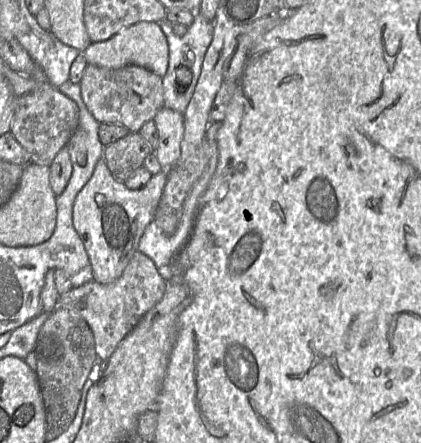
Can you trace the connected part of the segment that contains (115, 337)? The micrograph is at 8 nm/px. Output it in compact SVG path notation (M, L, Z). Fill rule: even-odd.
M136 251L118 279L108 284L92 280L82 286L73 287L59 296L58 306L86 320L95 338L97 356L107 361L142 317L162 299L166 285L167 281L155 263L145 254Z

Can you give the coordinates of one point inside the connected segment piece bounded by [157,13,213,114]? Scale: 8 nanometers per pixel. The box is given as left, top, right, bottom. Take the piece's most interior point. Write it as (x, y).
(186, 53)

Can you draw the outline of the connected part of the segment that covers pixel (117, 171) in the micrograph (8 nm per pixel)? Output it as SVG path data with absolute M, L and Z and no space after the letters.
M129 132L104 148L103 159L112 176L124 182L143 166L146 156L152 151L153 148L139 132Z

